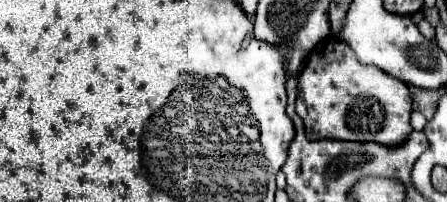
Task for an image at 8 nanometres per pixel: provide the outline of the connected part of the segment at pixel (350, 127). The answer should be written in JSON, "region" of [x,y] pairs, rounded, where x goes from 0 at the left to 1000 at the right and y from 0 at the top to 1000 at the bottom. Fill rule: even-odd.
{"region":[[[736,173],[732,193],[709,223],[714,243],[705,233],[687,272],[678,351],[669,371],[669,460],[664,460],[660,550],[682,609],[687,688],[696,698],[758,688],[758,698],[808,698],[808,708],[834,698],[866,728],[888,728],[893,708],[906,708],[911,668],[924,649],[915,609],[915,569],[919,569],[915,431],[902,401],[848,351],[843,332],[803,312],[794,292],[794,262],[772,213],[758,213],[754,183]]]}

